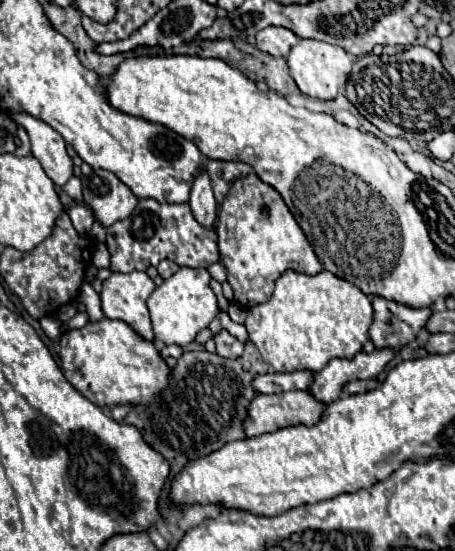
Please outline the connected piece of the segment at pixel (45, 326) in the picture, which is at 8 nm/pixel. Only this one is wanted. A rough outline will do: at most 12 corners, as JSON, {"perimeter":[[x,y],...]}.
{"perimeter":[[57,317],[39,319],[41,329],[49,339],[61,335],[61,321]]}

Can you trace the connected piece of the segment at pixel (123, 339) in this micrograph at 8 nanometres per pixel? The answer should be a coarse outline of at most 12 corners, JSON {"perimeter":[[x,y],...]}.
{"perimeter":[[125,321],[61,335],[67,381],[97,407],[159,399],[171,367]]}

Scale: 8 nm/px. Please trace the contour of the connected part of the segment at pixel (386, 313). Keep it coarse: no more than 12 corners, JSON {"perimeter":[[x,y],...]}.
{"perimeter":[[371,297],[375,349],[399,351],[425,327],[431,309]]}

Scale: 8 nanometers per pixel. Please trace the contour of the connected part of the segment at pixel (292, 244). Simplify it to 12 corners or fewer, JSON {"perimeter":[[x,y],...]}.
{"perimeter":[[255,173],[231,185],[217,221],[233,301],[265,303],[289,269],[323,265]]}

